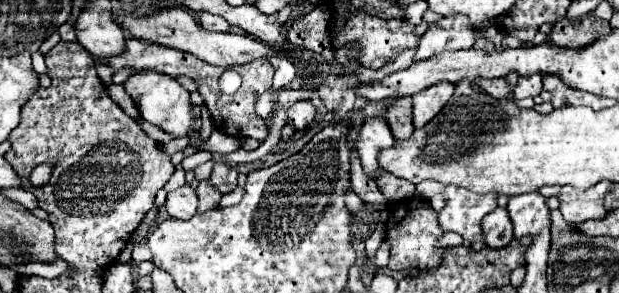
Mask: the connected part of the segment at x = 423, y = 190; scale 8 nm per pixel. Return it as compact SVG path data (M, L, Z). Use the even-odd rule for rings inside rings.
M437 181L419 183L417 193L425 199L433 197L435 193L445 193L449 197L447 205L439 211L439 227L443 231L453 231L469 243L485 239L481 231L481 219L497 209L497 197L493 193L477 195L463 187L443 185Z

